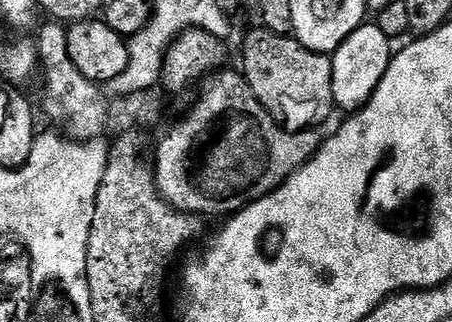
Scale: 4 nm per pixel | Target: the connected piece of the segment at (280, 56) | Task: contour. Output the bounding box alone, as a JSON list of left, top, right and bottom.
[242,25,336,131]

